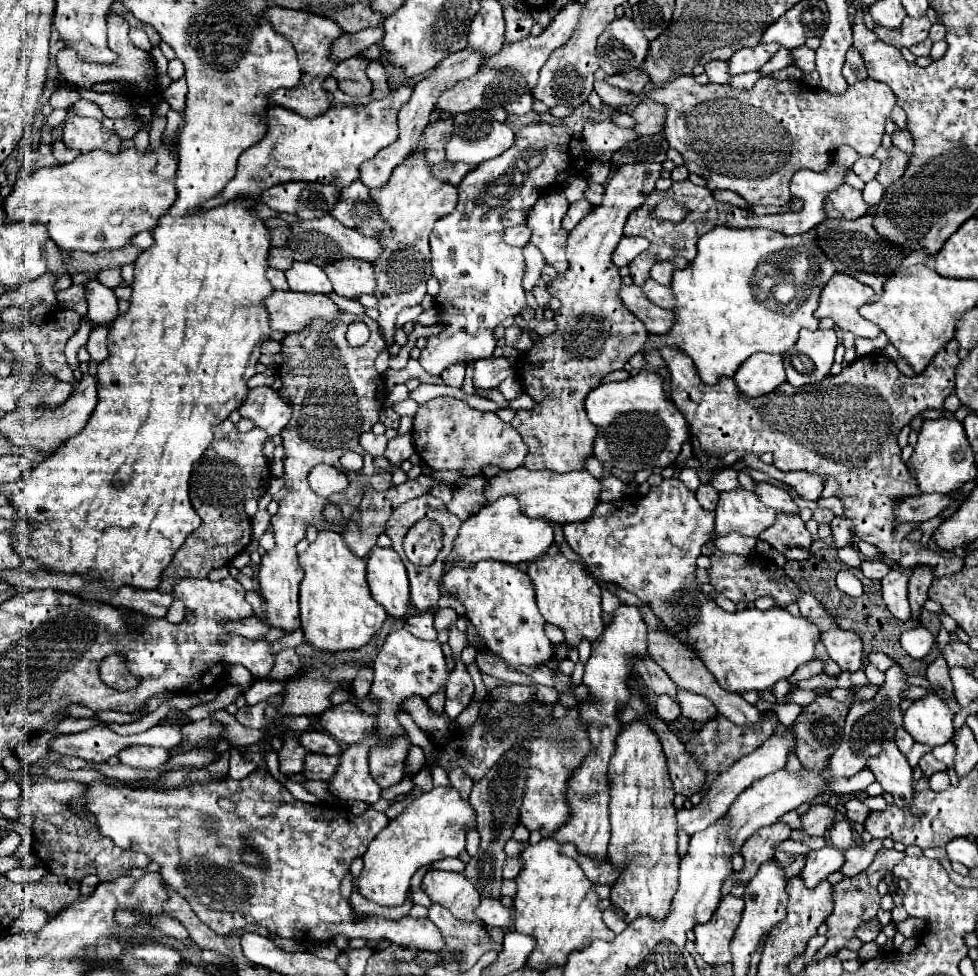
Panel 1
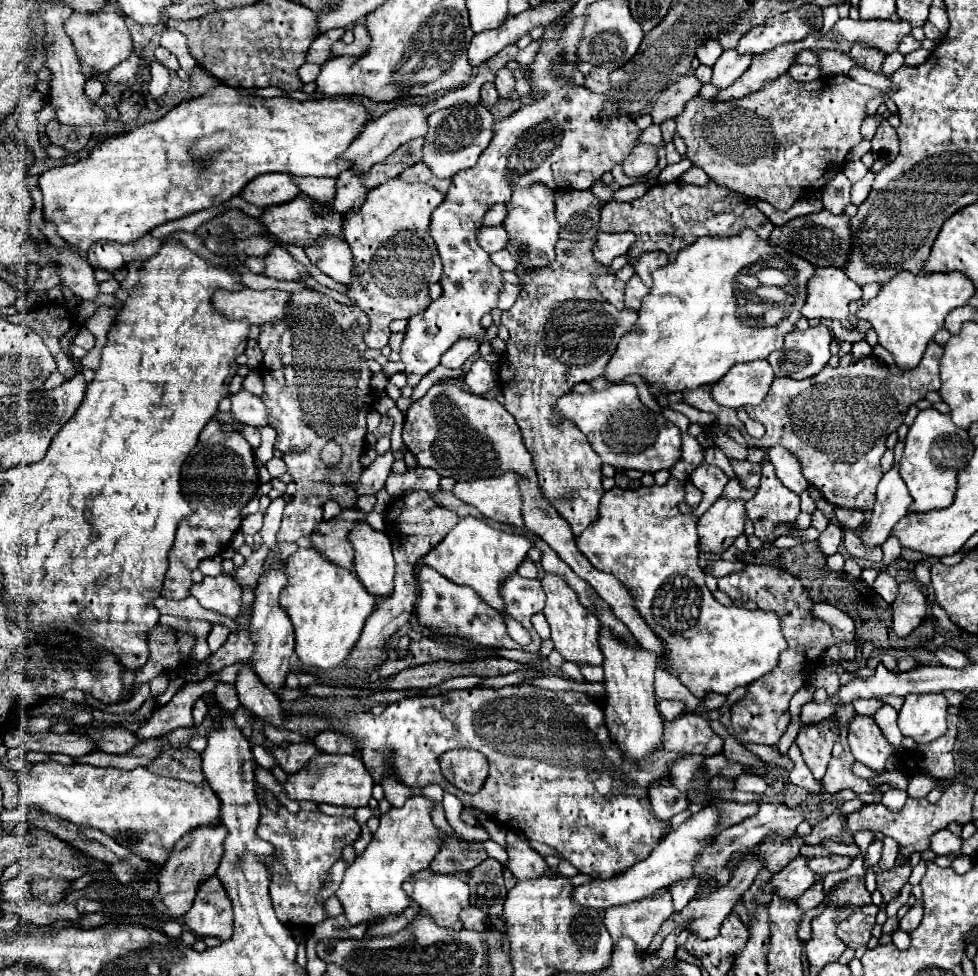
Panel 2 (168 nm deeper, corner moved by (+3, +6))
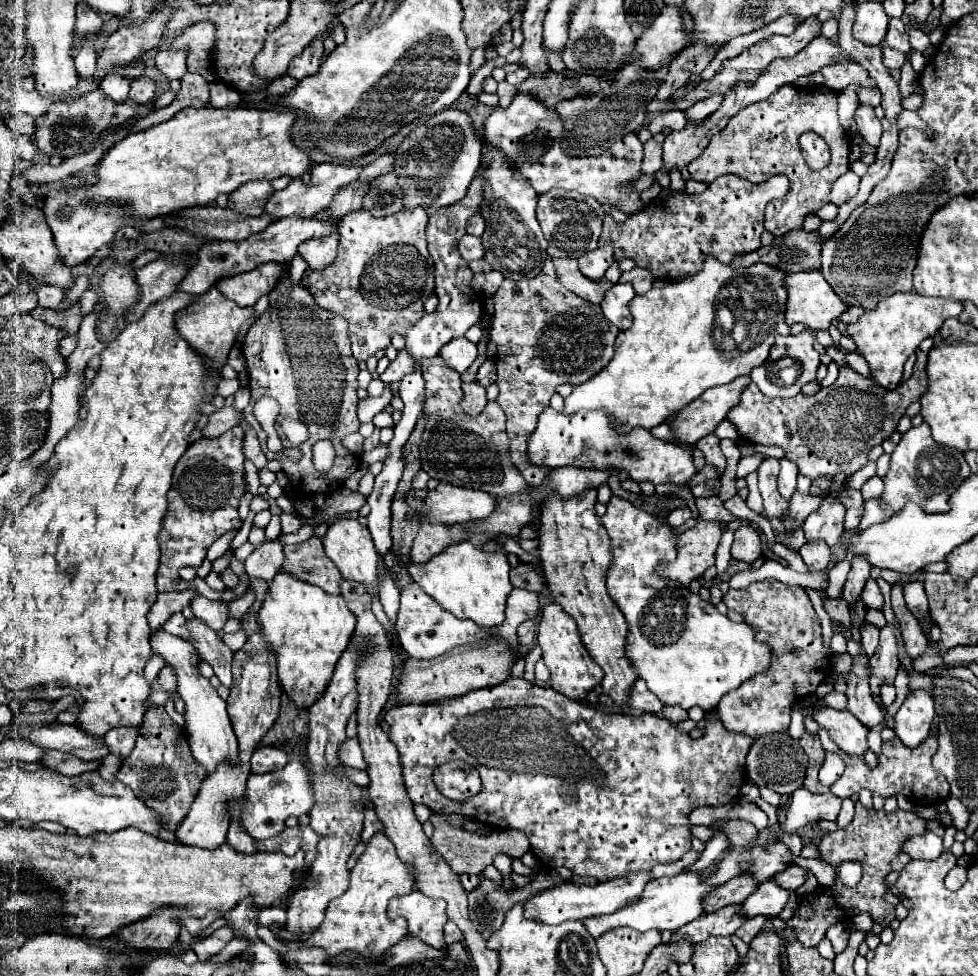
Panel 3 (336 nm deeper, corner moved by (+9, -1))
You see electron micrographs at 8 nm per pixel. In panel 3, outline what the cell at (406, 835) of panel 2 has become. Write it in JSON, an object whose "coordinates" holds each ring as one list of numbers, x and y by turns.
{"coordinates":[[384,831,376,833,366,845,366,851,360,855,356,867,350,871,350,887,344,895,330,901,320,929,302,945,324,947,328,955,338,955,340,951,354,949,366,959,380,957,388,947,398,943,408,933,406,919,388,917,388,901,394,895,410,893,414,885,414,867,398,859,394,845,384,835]]}

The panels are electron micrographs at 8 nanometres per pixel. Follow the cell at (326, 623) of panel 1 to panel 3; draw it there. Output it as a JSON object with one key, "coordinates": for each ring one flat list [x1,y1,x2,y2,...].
{"coordinates":[[278,571,276,577,270,581,266,599,258,611,258,623,264,631,266,641,278,655,278,679,282,683,282,689,298,707,310,707,324,693,340,655,348,647,356,629,356,615,348,609,342,595,330,595,320,587,314,587,286,571]]}

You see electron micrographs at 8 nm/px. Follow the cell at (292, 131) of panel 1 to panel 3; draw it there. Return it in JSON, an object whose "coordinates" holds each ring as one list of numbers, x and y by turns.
{"coordinates":[[212,105,194,109,182,109,166,123,154,125,146,131,132,133,126,139,114,143,108,153,100,159,96,165,96,175,92,185,82,185,76,189,52,189,44,197,44,217,48,227,52,229,54,243,58,247,58,255,64,259,68,267,74,267,78,263,84,263,88,257,92,257,100,247,110,245,116,239,116,233,128,225,136,227,144,221,150,221,158,215,174,215,188,207,206,207,216,203,216,197,220,193,230,195,240,185,254,181,254,179,266,179,272,181,276,177,292,177,310,181,310,169,312,161,306,151,294,145,290,131,296,123,294,113,282,113,272,109,246,109,246,107,226,107,218,109]]}

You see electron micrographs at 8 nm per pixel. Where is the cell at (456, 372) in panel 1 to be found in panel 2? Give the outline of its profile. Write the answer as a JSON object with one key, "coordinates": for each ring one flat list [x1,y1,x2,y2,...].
{"coordinates":[[462,338,442,356,442,364,448,368,460,368,470,356,478,352,478,346,480,342,476,338]]}

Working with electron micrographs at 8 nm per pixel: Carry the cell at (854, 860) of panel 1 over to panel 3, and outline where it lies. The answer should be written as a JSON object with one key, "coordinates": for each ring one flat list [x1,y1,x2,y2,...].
{"coordinates":[[792,865,792,867,788,867,786,871,774,875,774,879,776,879,778,885,782,885,784,889,796,891,796,889,806,881,806,869,800,867,800,865]]}

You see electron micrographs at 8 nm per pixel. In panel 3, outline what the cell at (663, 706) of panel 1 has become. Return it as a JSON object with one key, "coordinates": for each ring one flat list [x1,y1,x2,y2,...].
{"coordinates":[[664,707,662,717,672,723,682,723,684,719,688,719,688,713,682,707]]}

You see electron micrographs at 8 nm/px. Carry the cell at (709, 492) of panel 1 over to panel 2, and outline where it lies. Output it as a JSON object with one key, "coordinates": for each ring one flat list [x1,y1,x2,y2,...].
{"coordinates":[[686,480,684,482,684,486,686,486,686,504,690,506,690,508,696,508,698,504,700,504,700,500,702,500,702,492,690,482,690,480]]}

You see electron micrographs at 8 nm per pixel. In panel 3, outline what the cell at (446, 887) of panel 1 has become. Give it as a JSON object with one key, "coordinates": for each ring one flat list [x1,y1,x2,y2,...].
{"coordinates":[[414,889,410,895,400,895,390,899,390,917,404,917,408,921,410,935,418,935,424,943,440,949,446,945,442,939,444,925,448,921,446,901,426,897,422,891]]}

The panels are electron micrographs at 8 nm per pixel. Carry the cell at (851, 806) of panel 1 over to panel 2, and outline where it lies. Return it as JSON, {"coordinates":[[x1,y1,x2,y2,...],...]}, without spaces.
{"coordinates":[[836,812,836,814,828,816,826,820,822,820,820,824,816,824,810,834,800,836,800,838,806,846,818,846,828,838,834,840,836,836,842,836,842,832,844,832,844,816,840,812]]}

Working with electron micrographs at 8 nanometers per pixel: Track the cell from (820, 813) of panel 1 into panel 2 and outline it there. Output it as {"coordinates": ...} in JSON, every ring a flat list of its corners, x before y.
{"coordinates":[[796,834,788,838,784,844,776,844,776,840,772,840,772,844,762,844,756,852,756,856,764,860,764,868,770,874,778,874,798,854,800,854,800,838]]}

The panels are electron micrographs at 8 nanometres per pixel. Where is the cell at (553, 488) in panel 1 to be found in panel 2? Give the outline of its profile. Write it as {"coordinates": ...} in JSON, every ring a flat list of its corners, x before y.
{"coordinates":[[506,472,500,478,456,482,452,494,464,504,478,508,486,518,492,518,500,524,524,528,524,520,520,514,522,498,518,484,520,484,518,474]]}

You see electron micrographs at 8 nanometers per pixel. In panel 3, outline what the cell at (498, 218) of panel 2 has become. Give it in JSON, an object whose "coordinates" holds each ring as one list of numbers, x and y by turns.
{"coordinates":[[476,213,476,215,468,221,468,225,466,225,466,233,470,233,470,235,478,235,478,237,484,233,484,219,482,219,480,213]]}

